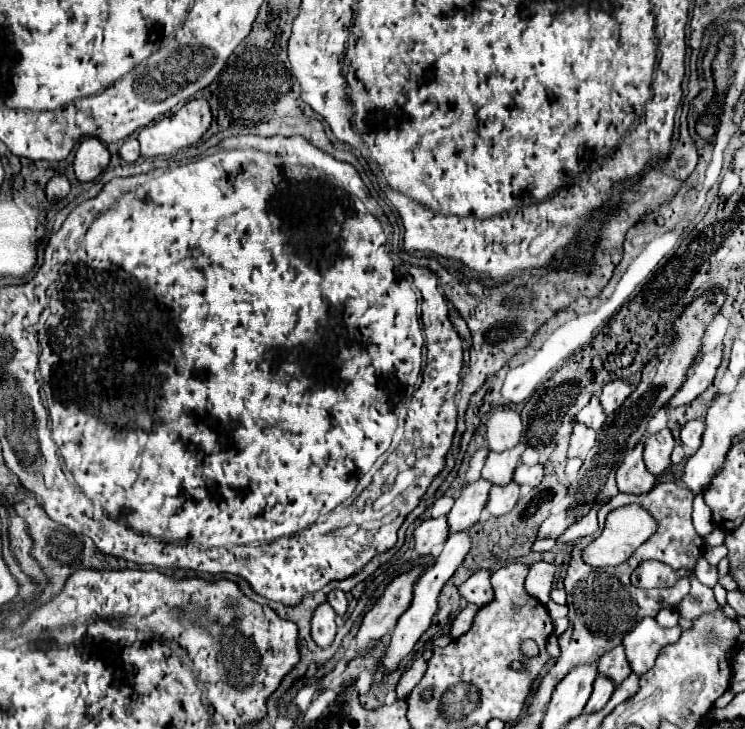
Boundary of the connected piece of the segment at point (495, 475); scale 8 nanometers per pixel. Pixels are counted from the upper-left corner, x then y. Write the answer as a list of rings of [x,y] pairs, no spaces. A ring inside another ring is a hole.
[[[517,444],[511,450],[489,452],[481,476],[487,478],[491,484],[499,484],[499,486],[509,484],[513,480],[513,472],[515,472],[517,462],[521,460],[521,454],[525,448],[527,448],[525,444]]]

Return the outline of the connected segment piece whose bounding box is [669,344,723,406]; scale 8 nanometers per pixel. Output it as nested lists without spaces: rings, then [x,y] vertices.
[[[723,344],[717,346],[713,352],[705,354],[699,362],[699,366],[695,366],[695,372],[691,378],[687,378],[683,390],[669,402],[669,406],[681,406],[681,404],[689,404],[693,402],[701,392],[705,392],[713,378],[715,378],[715,370],[719,368],[723,360]]]

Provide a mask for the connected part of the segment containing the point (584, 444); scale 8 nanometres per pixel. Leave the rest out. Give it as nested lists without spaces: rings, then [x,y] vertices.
[[[575,422],[573,436],[571,436],[571,446],[569,446],[569,458],[571,456],[585,456],[595,444],[595,432],[589,430],[585,424]]]

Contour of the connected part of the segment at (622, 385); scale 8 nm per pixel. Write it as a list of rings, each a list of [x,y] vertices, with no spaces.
[[[617,378],[617,380],[611,380],[603,386],[603,392],[601,392],[601,406],[605,410],[605,414],[611,414],[613,410],[617,410],[625,398],[631,394],[631,384],[629,380],[623,380],[623,378]]]

